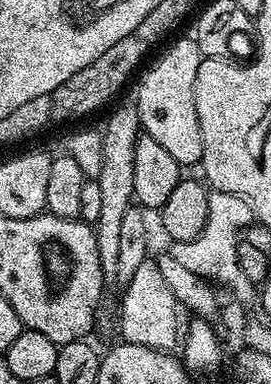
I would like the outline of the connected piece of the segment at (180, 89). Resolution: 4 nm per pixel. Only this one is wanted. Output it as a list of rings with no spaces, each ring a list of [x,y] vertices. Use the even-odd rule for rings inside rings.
[[[192,37],[178,39],[146,72],[139,74],[136,110],[141,130],[183,168],[201,164],[200,121],[196,117],[196,73],[204,56]]]

